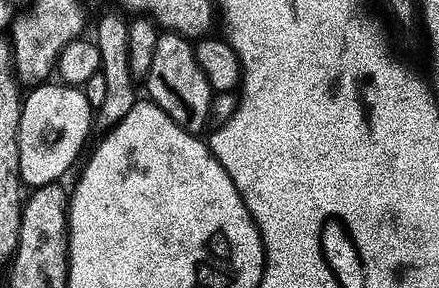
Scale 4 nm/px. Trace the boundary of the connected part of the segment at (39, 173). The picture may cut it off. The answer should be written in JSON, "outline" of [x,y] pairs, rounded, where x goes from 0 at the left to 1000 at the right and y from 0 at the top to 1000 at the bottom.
{"outline":[[[144,288],[80,299],[52,340],[46,403],[46,622],[80,663],[144,632],[146,611],[173,573],[200,472],[214,458],[214,365],[200,354],[194,313]]]}

